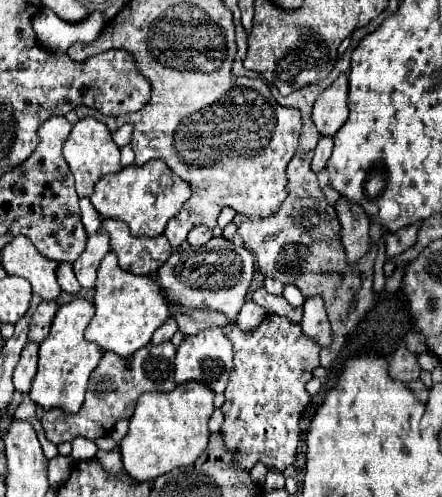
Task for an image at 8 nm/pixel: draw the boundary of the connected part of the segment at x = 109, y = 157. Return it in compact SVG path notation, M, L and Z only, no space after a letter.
M86 117L86 119L80 119L66 143L64 143L64 159L76 179L76 193L78 197L90 197L94 193L94 185L96 181L102 177L102 175L108 175L108 173L118 173L122 171L122 165L120 165L120 149L118 145L114 143L110 131L104 127L104 123L92 119L92 117Z

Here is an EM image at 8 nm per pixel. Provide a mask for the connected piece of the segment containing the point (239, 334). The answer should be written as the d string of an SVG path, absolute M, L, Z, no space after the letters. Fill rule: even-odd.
M268 315L262 321L262 325L250 333L244 333L234 325L228 333L228 339L234 345L234 367L228 377L228 387L224 391L226 401L222 405L222 413L224 413L222 435L224 435L226 447L228 451L232 451L238 467L252 469L256 461L262 461L268 469L274 467L278 471L284 471L286 465L294 463L298 435L300 435L298 421L304 407L310 401L304 385L306 381L312 379L312 371L320 365L320 357L318 357L320 345L306 339L300 325L278 315Z

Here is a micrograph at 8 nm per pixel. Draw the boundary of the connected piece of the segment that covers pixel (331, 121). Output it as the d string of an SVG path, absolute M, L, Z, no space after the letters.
M340 73L338 79L318 95L312 111L312 121L320 135L332 137L348 119L346 93L348 93L348 75Z

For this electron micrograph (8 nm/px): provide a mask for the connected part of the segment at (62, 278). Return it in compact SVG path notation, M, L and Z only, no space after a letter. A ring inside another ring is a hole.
M60 263L58 269L56 269L56 277L58 277L58 283L60 283L62 291L66 291L66 293L78 293L80 291L80 285L74 277L74 271L72 271L70 263Z

